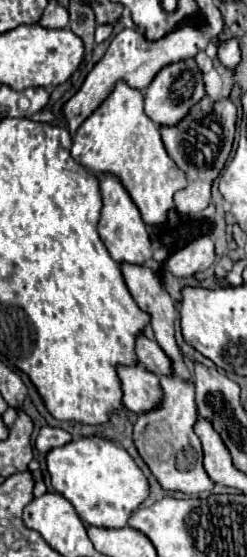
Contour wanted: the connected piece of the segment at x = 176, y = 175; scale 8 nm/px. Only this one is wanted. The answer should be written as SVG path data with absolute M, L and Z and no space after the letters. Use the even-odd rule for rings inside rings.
M118 81L104 103L78 127L72 157L90 171L114 173L148 225L164 223L174 193L186 187L184 173L174 165L162 145L158 125L144 113L144 93L126 85L126 81Z

